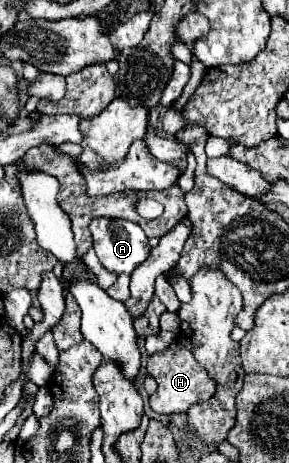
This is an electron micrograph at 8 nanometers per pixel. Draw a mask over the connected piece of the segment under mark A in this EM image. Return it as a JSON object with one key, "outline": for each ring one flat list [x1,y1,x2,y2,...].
{"outline":[[94,218,90,222,96,256,112,272,132,272,150,254,144,230,128,220]]}

